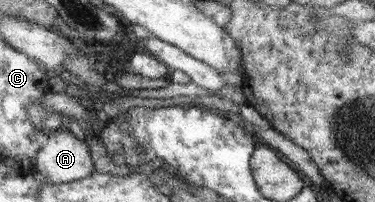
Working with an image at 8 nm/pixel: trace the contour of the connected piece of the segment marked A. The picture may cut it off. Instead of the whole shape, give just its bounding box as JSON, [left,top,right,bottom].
[35,127,95,183]

